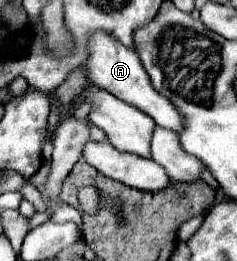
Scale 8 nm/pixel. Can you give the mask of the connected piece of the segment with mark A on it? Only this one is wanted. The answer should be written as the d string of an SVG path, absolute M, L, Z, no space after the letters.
M99 31L99 33L91 35L89 51L91 51L91 57L85 63L85 69L87 69L89 81L95 87L101 87L101 89L113 93L115 97L119 97L121 101L145 111L163 129L173 129L175 133L181 133L181 129L183 129L181 113L177 113L177 107L167 97L161 97L161 93L157 93L157 89L153 89L153 83L149 81L149 73L145 73L145 67L141 65L141 59L137 57L137 53L133 49L127 49L125 45L121 45L121 41L117 41L113 35Z

